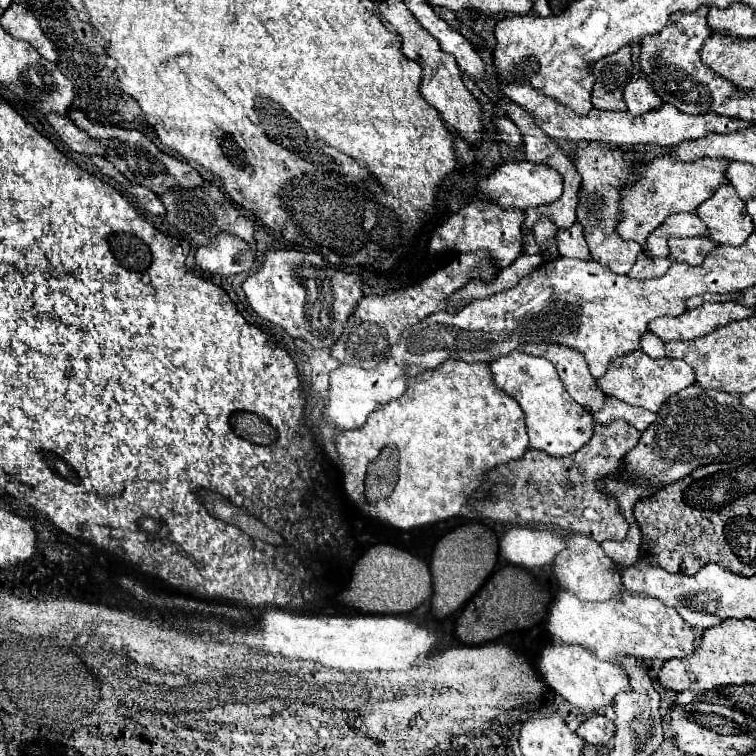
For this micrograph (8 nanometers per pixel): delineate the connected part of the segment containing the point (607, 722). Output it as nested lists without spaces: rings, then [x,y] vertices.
[[[596,714],[596,716],[590,716],[588,720],[584,720],[578,726],[576,734],[590,744],[606,744],[614,734],[614,722],[602,714]]]

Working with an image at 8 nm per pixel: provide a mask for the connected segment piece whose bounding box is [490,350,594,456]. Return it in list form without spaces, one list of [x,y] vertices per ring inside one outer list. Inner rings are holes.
[[[514,350],[508,356],[494,360],[490,368],[496,388],[510,394],[524,410],[530,446],[534,450],[542,450],[550,456],[570,456],[590,440],[594,424],[592,414],[572,400],[560,382],[552,362]]]

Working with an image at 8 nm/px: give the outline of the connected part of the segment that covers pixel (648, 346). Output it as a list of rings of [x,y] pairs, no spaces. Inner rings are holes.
[[[646,332],[646,334],[642,336],[640,346],[642,346],[642,350],[644,350],[648,356],[652,356],[652,358],[664,358],[664,342],[662,342],[658,336],[654,336],[652,332]]]

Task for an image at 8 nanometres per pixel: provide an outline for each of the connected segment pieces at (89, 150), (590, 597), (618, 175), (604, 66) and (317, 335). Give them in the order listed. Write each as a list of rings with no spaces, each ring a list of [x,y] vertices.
[[[48,114],[46,116],[48,122],[54,126],[54,130],[58,132],[58,136],[76,152],[82,152],[86,156],[106,156],[106,148],[104,144],[100,144],[98,140],[90,138],[84,130],[80,130],[68,116],[62,114]]]
[[[566,530],[564,542],[566,542],[566,548],[556,556],[556,562],[552,562],[552,574],[560,588],[572,592],[582,602],[606,602],[612,598],[616,598],[616,600],[622,598],[620,568],[616,566],[616,562],[612,562],[604,554],[604,550],[600,548],[600,544],[596,540],[592,540],[584,534]]]
[[[578,142],[576,168],[582,176],[582,188],[578,192],[578,222],[584,228],[584,238],[590,246],[592,258],[602,266],[608,266],[616,274],[628,274],[636,262],[636,256],[642,252],[642,246],[634,240],[622,240],[614,230],[614,220],[618,220],[618,192],[624,188],[634,174],[638,158],[632,152],[620,152],[598,142]]]
[[[630,46],[618,50],[608,58],[598,60],[594,64],[594,76],[596,76],[596,84],[592,90],[594,108],[604,112],[626,112],[622,92],[632,78]]]
[[[266,248],[262,266],[244,280],[242,290],[260,318],[282,326],[292,338],[300,338],[318,350],[332,348],[338,342],[344,322],[364,298],[360,274],[332,268],[316,252],[292,248]]]

